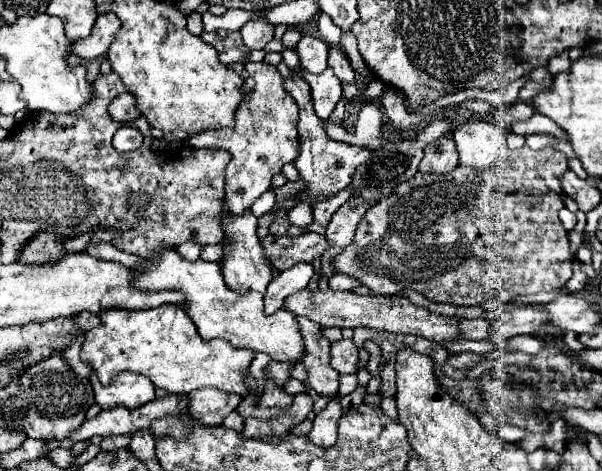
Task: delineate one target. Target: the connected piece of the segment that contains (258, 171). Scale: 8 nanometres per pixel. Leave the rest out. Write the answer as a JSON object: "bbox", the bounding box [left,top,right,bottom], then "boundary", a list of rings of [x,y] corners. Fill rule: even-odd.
{"bbox":[189,63,299,215],"boundary":[[[245,63],[247,73],[255,79],[255,87],[249,93],[237,111],[237,123],[231,131],[205,131],[189,139],[191,147],[207,149],[225,149],[233,155],[233,161],[227,165],[225,179],[225,211],[227,215],[243,215],[251,205],[261,197],[269,187],[275,173],[289,161],[295,161],[299,155],[299,133],[297,119],[299,107],[283,89],[283,77],[275,65],[267,63]]]}

